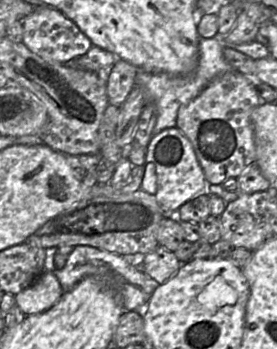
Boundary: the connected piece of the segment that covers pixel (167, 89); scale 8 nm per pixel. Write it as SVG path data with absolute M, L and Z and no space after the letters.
M219 37L200 39L197 66L187 75L137 72L136 84L144 90L145 104L153 103L157 108L157 120L152 135L158 134L164 129L175 128L178 110L181 106L194 100L216 77L234 70L224 59L224 45L226 43Z

